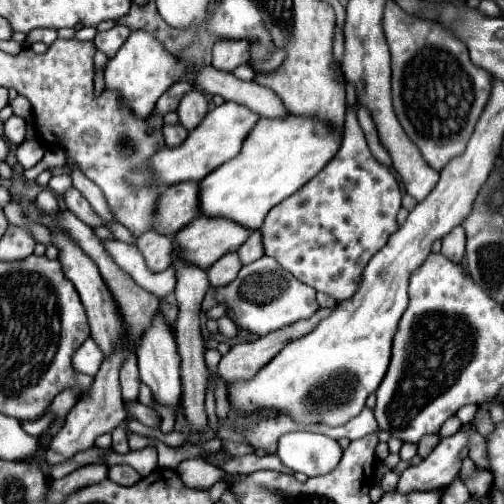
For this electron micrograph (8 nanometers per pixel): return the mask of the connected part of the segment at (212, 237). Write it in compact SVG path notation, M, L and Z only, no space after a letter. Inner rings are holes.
M197 217L193 223L177 231L175 243L179 247L179 257L209 269L223 255L237 251L251 231L233 223L231 219L221 217Z

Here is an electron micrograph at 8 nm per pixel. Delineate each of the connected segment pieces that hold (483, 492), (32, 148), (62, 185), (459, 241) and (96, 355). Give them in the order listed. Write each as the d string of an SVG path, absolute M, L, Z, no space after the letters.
M477 469L477 475L471 477L469 481L465 481L465 485L469 487L469 491L477 497L487 497L491 491L491 483L493 483L493 475L489 471L481 471Z
M27 139L25 143L21 143L15 151L15 157L19 161L19 165L23 169L31 169L33 165L37 165L41 159L43 159L43 145L35 139Z
M69 175L51 177L51 181L49 181L49 189L51 189L55 195L65 195L71 187L73 187L73 183L71 183L71 177L69 177Z
M461 225L455 227L451 233L447 233L447 235L443 237L441 253L443 253L449 261L453 261L453 263L457 263L457 265L461 263L461 259L463 259L463 255L465 255L465 231L463 231Z
M87 337L83 345L73 353L73 371L93 377L99 371L103 359L105 359L103 351L97 347L97 343L91 337Z

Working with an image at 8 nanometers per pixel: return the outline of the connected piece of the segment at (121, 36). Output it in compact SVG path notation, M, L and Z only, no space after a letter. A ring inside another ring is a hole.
M117 23L113 29L109 29L109 31L103 31L103 33L97 33L95 35L95 39L93 39L93 43L95 43L95 47L99 49L99 51L103 51L105 55L115 55L117 51L119 51L119 47L125 43L125 39L129 37L129 27L127 25L121 25L121 23Z

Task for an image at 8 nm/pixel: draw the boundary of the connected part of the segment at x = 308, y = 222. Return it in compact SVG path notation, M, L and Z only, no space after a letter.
M349 106L341 149L297 195L269 211L261 229L261 243L265 255L273 257L285 271L341 303L357 293L367 261L399 229L395 219L399 209L399 183L391 169L371 155L356 112Z

